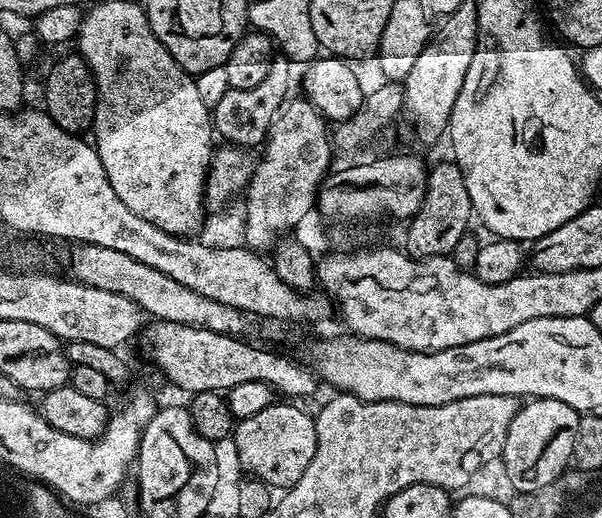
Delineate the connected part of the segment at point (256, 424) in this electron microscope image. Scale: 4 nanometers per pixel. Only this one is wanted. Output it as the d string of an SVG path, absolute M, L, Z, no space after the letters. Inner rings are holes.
M277 401L262 413L239 420L234 427L236 455L247 474L260 479L272 489L293 487L306 473L306 465L314 461L316 448L316 420L292 401Z

